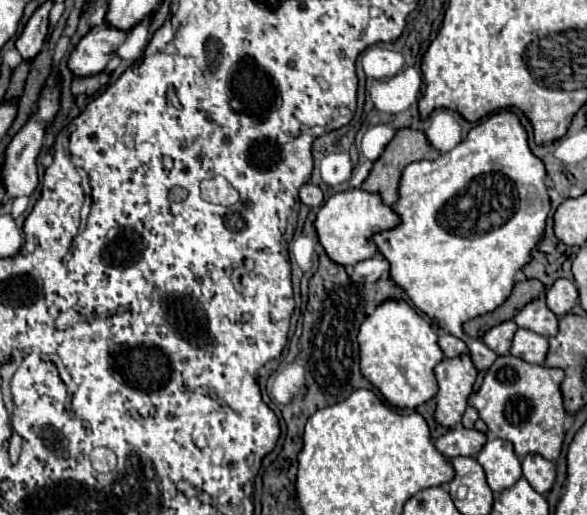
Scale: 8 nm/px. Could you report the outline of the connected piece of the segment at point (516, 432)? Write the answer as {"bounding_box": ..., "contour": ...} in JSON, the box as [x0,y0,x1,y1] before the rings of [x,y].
{"bounding_box":[470,354,566,462],"contour":[[[512,354],[498,356],[488,368],[480,390],[470,396],[470,404],[478,410],[480,418],[496,438],[514,444],[518,458],[524,458],[526,454],[540,454],[542,458],[554,462],[564,440],[562,424],[566,410],[560,394],[562,376],[564,372],[560,368],[528,364]]]}

